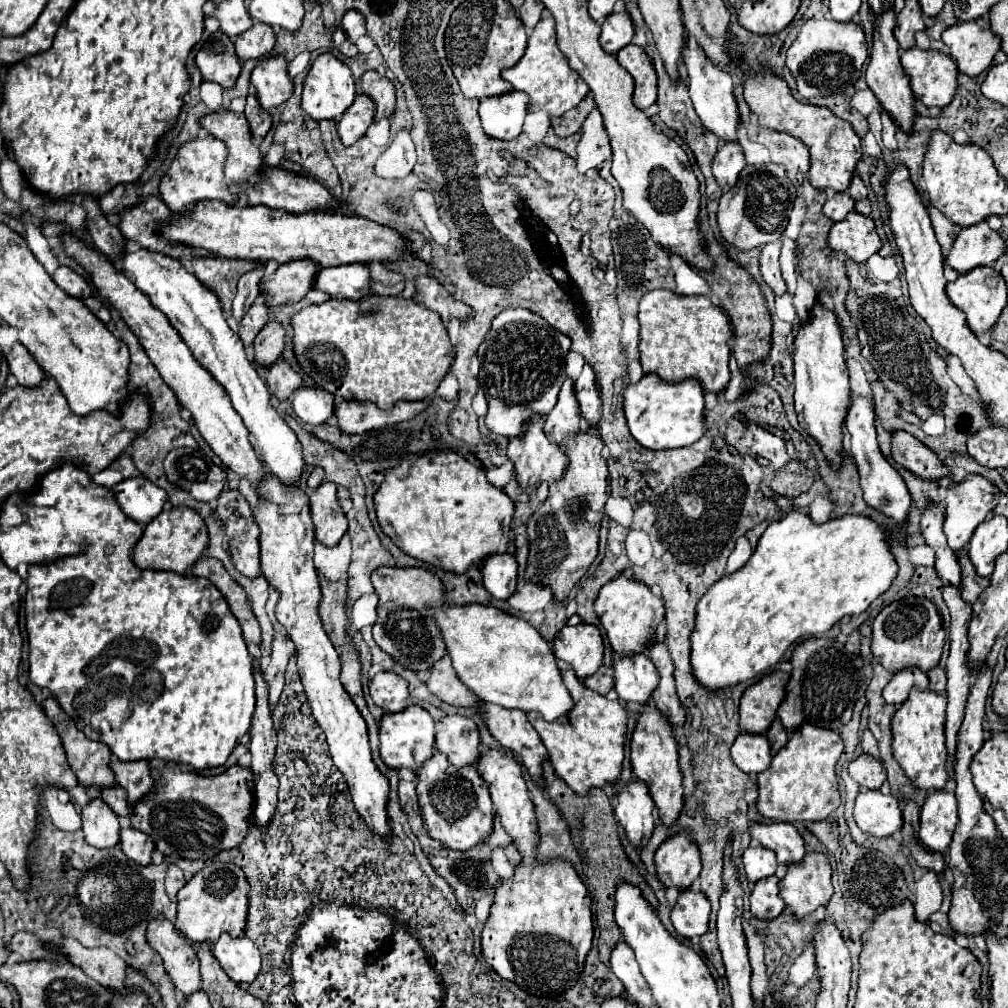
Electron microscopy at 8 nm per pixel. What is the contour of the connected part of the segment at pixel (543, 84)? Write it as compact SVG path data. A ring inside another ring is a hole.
M544 18L534 26L524 56L512 68L502 70L502 78L510 82L514 90L522 90L528 94L528 112L544 110L548 112L548 116L562 116L588 94L588 84L576 70L570 68L566 56L556 46L554 18Z

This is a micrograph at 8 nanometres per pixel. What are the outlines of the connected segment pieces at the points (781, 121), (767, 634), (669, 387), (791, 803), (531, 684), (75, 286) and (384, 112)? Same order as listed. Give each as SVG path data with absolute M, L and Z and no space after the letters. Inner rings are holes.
M758 66L754 72L744 70L742 86L744 86L744 100L748 102L750 110L760 116L760 126L786 132L806 144L806 148L810 150L808 182L814 188L820 188L820 190L832 188L836 192L842 192L848 188L856 162L862 156L860 138L856 136L850 122L834 116L824 106L812 106L812 104L798 102L792 96L786 80L772 74L764 66Z
M790 512L788 516L784 516L784 518L778 520L778 522L772 522L772 524L764 530L764 534L762 534L760 540L758 540L758 546L756 546L752 558L750 558L738 572L734 572L734 574L730 574L730 576L726 576L726 578L720 578L720 580L704 594L704 598L698 602L698 608L696 608L696 626L694 626L694 632L692 632L692 636L690 636L690 644L692 644L690 664L692 664L692 674L694 674L696 682L698 682L702 688L710 690L710 692L718 692L718 690L724 690L724 688L742 684L742 682L746 682L746 680L754 680L754 678L758 678L758 676L770 674L770 672L776 668L776 664L784 658L786 650L788 650L796 640L802 640L806 634L820 636L820 634L828 632L842 616L862 614L880 594L884 594L884 592L890 588L890 584L892 584L896 572L898 572L898 566L896 566L896 562L894 562L894 558L892 558L892 554L890 554L890 546L888 546L888 542L886 542L884 530L882 530L876 522L868 520L866 516L860 516L860 514L846 514L846 516L842 516L842 518L832 518L832 520L824 522L824 524L812 524L812 522L808 520L806 514L802 514L802 512Z
M644 374L640 382L624 390L624 414L630 434L642 448L670 450L694 444L704 434L704 392L696 380L666 384L654 374Z
M802 724L798 732L790 734L788 744L772 758L772 764L768 770L758 774L758 812L762 818L778 820L778 822L810 822L810 820L822 820L828 818L838 806L840 806L840 794L838 794L838 782L834 766L842 754L842 738L836 732L814 728L812 724Z
M484 604L442 606L430 614L452 658L452 668L480 700L524 712L534 710L548 722L572 708L550 644L526 620Z
M60 266L54 274L52 274L52 280L66 292L66 294L70 294L70 296L74 296L74 298L86 298L86 296L90 296L92 294L92 288L90 288L90 284L80 276L80 274L76 274L74 270L70 270L70 268L66 268L66 266Z
M368 70L360 78L360 86L362 86L364 94L368 94L376 104L376 120L390 118L394 104L396 104L394 84L386 76L378 74L376 70Z

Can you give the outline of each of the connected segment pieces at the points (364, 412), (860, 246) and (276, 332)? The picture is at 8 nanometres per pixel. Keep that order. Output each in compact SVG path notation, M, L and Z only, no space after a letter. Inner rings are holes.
M340 402L336 406L338 426L350 434L362 434L366 430L384 428L414 418L428 408L426 402L396 402L390 410L378 408L374 402Z
M848 212L842 222L836 222L828 234L828 244L832 250L848 254L856 262L866 262L868 256L876 254L882 246L874 222L858 212Z
M268 322L254 340L254 364L268 370L284 350L284 328L276 322Z

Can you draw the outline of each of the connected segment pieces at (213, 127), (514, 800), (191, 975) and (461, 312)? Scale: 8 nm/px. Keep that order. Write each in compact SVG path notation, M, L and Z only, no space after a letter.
M232 110L212 112L202 116L198 122L208 134L226 144L228 156L224 162L224 176L228 182L248 182L256 178L260 166L264 164L264 156L252 142L244 114Z
M488 750L486 754L482 754L482 760L478 760L478 772L490 784L490 796L492 796L494 808L500 816L500 822L502 822L504 830L512 836L512 842L518 848L518 852L522 854L522 858L536 858L538 842L540 842L538 824L536 824L536 816L534 816L534 804L528 796L528 788L522 778L520 764L508 754L502 754L498 750Z
M160 916L148 924L146 938L150 946L162 956L164 968L172 978L174 988L182 998L192 996L200 988L200 970L194 946L184 940L170 918Z
M418 276L416 290L418 290L416 302L422 302L426 308L438 312L444 324L448 324L452 318L456 318L458 322L466 322L474 312L462 300L454 300L452 294L436 278Z

